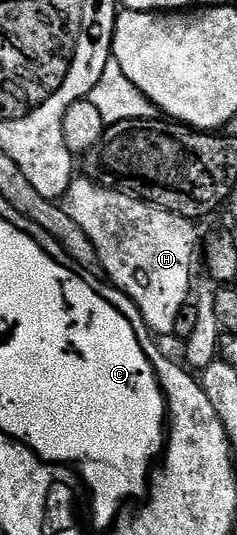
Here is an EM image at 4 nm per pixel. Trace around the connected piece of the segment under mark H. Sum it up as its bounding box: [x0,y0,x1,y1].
[63,178,197,337]

